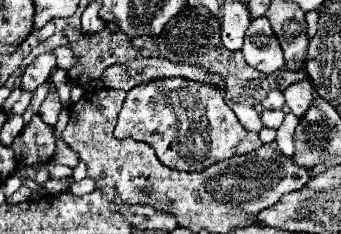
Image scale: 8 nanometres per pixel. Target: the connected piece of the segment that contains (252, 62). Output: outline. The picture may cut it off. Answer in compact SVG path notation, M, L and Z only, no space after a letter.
M265 16L255 18L251 26L245 32L245 44L243 44L243 56L249 66L253 66L259 72L271 74L285 66L283 50L279 48L277 36Z

